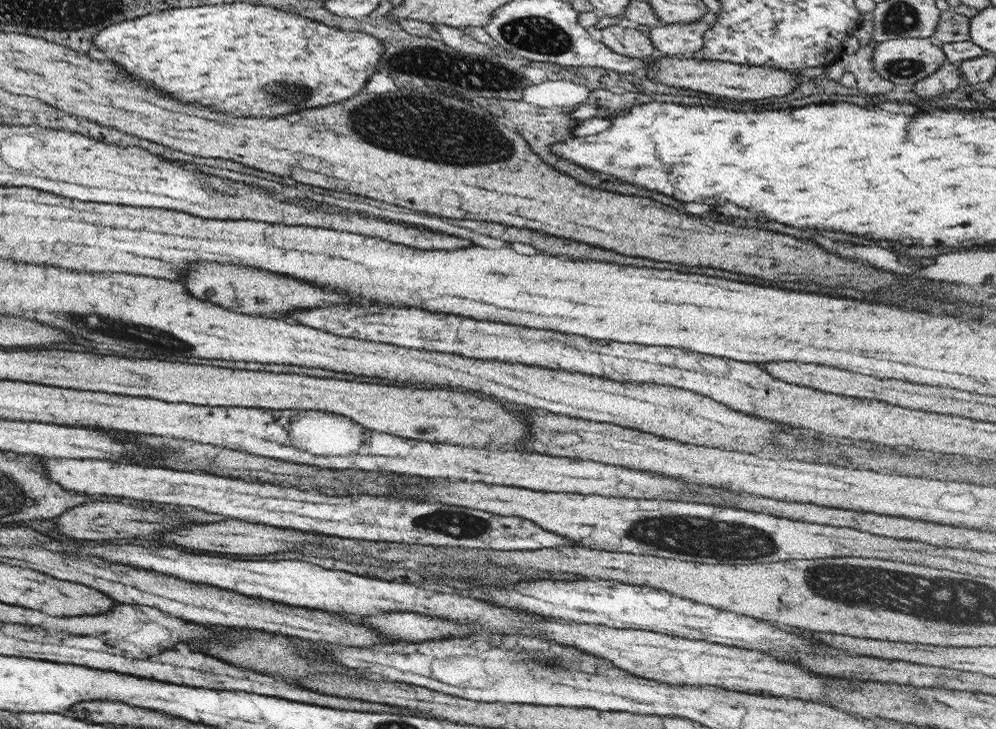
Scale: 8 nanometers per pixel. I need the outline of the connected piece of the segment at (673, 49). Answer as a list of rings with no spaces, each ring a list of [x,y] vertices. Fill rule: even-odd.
[[[701,20],[663,23],[652,27],[647,35],[657,54],[681,57],[684,53],[697,52],[703,47],[703,34],[709,27],[710,24]]]

